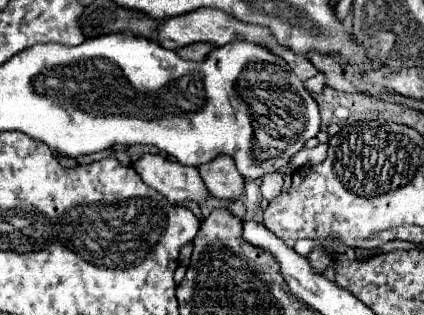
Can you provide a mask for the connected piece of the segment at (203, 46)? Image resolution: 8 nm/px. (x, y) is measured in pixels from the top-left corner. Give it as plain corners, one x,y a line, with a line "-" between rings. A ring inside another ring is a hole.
196,42
196,44
188,44
184,48
178,50
178,56
182,56
184,60
202,60
214,46
208,42

